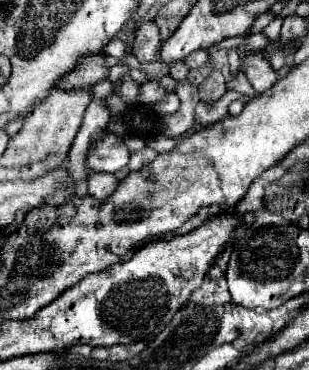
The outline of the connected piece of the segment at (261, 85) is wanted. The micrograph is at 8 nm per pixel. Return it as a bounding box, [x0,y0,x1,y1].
[243,55,279,95]

